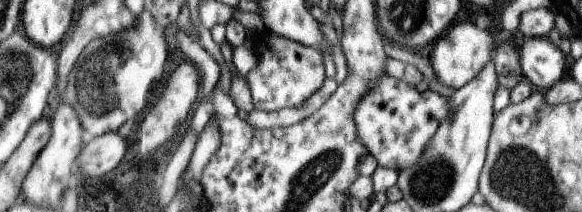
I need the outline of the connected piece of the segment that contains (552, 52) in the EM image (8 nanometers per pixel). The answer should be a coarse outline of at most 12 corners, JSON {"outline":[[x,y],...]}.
{"outline":[[546,38],[518,49],[524,79],[540,91],[560,80],[565,57]]}

